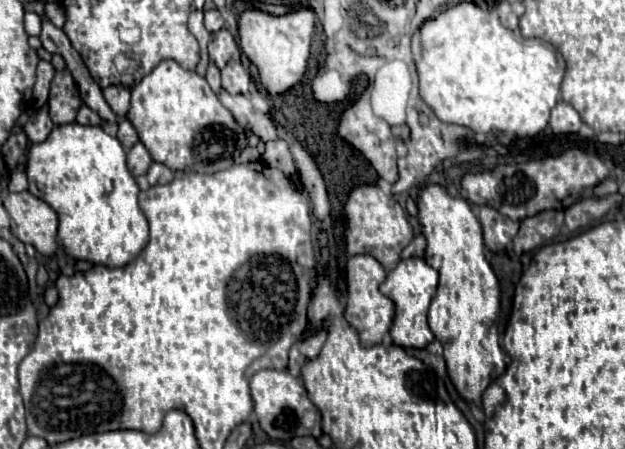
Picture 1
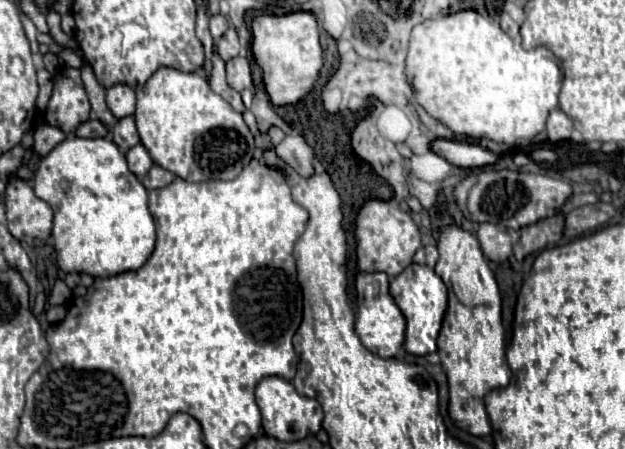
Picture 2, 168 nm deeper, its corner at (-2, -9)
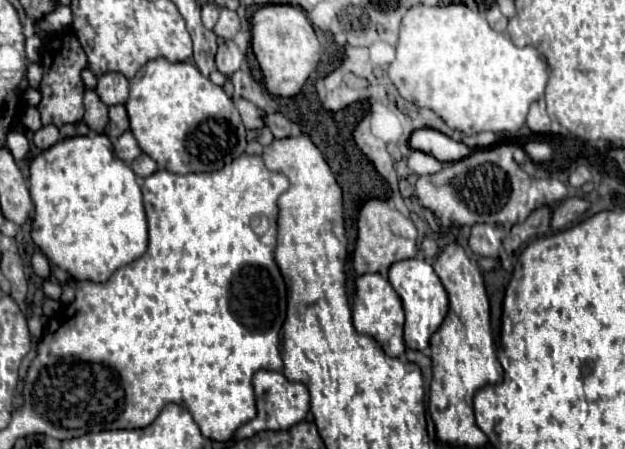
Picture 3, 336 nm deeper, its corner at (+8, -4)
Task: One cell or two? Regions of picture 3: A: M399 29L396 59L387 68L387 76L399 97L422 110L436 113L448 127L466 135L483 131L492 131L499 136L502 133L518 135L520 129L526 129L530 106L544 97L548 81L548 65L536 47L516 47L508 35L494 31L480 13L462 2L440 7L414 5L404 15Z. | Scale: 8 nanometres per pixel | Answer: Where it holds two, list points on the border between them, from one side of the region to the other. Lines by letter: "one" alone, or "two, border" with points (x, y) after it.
A: one

